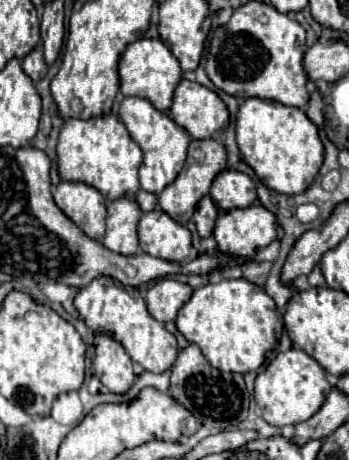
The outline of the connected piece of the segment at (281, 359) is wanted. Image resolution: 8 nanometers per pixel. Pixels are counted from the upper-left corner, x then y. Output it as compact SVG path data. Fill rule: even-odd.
M290 348L288 352L278 352L276 358L266 366L264 372L258 374L254 396L256 404L262 410L262 418L272 426L288 426L288 424L300 424L314 416L326 396L330 394L332 386L326 378L324 368L304 350Z

